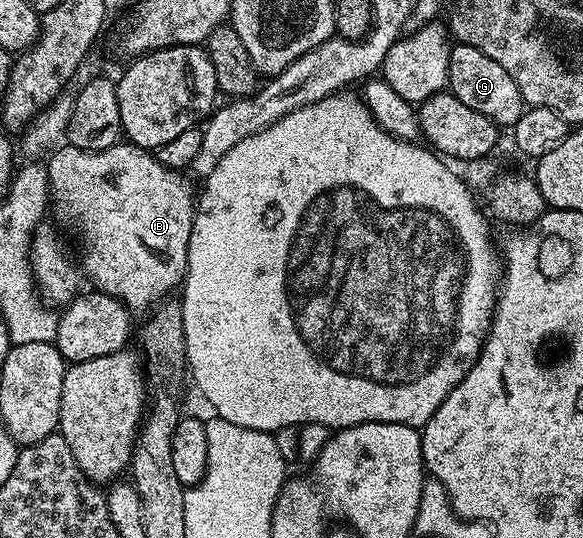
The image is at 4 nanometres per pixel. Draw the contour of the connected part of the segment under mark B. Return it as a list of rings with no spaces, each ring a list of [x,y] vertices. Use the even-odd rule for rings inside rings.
[[[121,142],[101,152],[60,146],[46,160],[50,204],[54,212],[56,208],[57,218],[65,220],[80,239],[79,263],[83,275],[85,272],[92,279],[91,287],[95,291],[117,296],[136,314],[147,313],[161,300],[171,297],[175,288],[177,291],[183,285],[184,275],[188,273],[192,219],[196,216],[194,192],[192,196],[187,178],[152,156],[155,155],[147,148]]]

